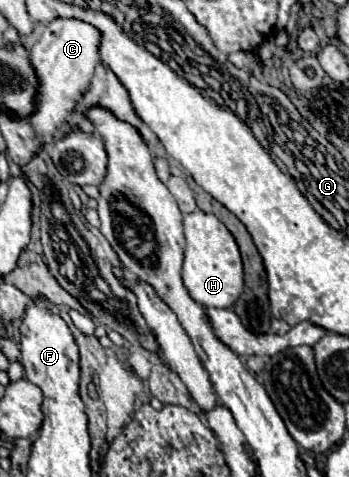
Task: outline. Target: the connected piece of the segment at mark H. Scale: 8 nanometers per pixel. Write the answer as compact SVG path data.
M196 210L184 216L184 264L182 280L194 302L212 308L230 308L242 294L242 260L230 230L212 214Z

